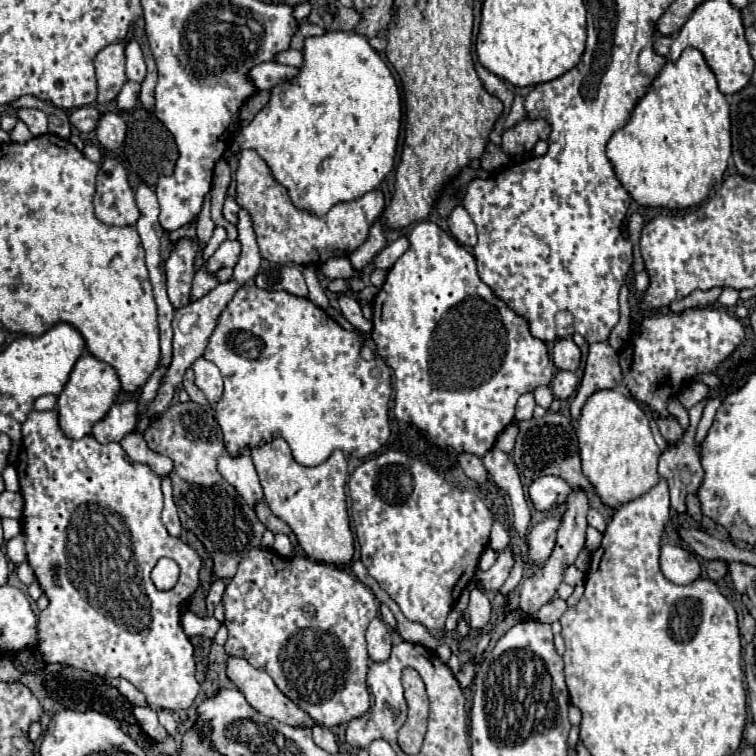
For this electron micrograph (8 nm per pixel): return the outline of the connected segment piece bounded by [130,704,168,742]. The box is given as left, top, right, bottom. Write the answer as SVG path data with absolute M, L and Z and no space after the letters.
M130 704L134 718L138 720L140 728L156 742L166 742L168 740L168 732L166 728L158 721L158 714L154 710L150 710L148 706L138 706L138 704Z

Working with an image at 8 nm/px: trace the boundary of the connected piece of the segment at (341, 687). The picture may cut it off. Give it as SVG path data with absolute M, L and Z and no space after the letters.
M252 548L240 560L240 566L238 566L236 576L228 582L226 592L222 596L222 604L224 604L224 614L226 614L224 626L228 628L228 640L224 644L228 656L246 658L254 668L260 668L260 670L268 672L272 676L274 684L282 690L282 694L288 696L294 704L298 704L306 714L310 714L316 724L322 724L326 728L332 728L332 726L338 726L342 722L350 722L356 716L362 716L370 708L370 696L368 696L368 688L366 688L366 672L368 672L370 658L368 658L368 652L366 652L364 630L366 630L366 624L378 614L378 602L376 602L376 596L372 594L372 590L368 586L364 586L354 574L344 572L342 568L338 568L334 564L324 564L324 562L316 562L316 560L312 562L310 558L298 558L298 556L288 560L288 558L278 556L274 550L268 550L268 548Z

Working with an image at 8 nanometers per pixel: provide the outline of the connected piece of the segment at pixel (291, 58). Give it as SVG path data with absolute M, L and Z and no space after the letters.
M284 50L280 54L276 54L276 62L278 64L286 64L286 66L298 66L302 64L302 52L290 52L290 50Z

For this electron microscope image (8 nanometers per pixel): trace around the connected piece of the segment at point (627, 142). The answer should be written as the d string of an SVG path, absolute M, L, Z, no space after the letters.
M686 48L676 62L662 66L648 92L636 102L630 120L612 134L606 146L606 156L630 196L638 204L662 208L690 208L702 202L724 176L730 152L730 106L698 48Z

